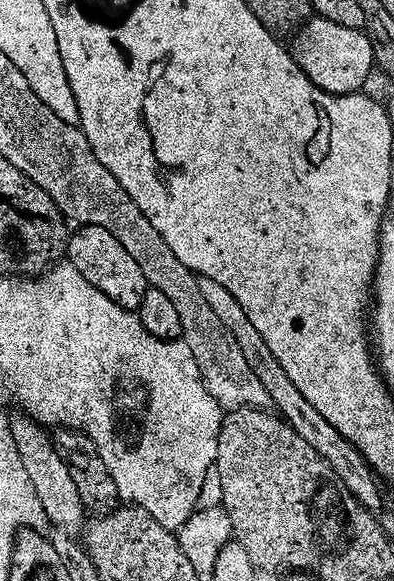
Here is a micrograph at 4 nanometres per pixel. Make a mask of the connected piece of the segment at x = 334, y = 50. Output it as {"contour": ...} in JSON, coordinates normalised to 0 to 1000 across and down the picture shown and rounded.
{"contour":[[[787,31],[756,67],[741,69],[739,93],[774,131],[832,164],[901,164],[929,155],[926,141],[952,122],[947,79],[924,52],[871,50],[850,36]]]}

